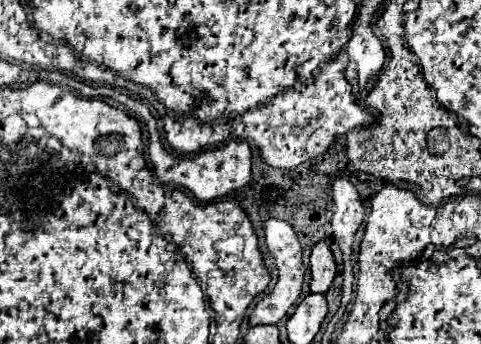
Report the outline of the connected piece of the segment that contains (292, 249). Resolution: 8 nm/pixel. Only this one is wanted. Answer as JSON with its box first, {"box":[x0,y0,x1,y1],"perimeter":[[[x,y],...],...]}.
{"box":[249,218,305,326],"perimeter":[[[269,218],[265,222],[265,238],[267,238],[267,250],[275,256],[275,262],[279,268],[279,280],[277,280],[275,288],[263,300],[259,300],[255,304],[255,308],[251,310],[251,316],[249,316],[251,326],[277,324],[287,314],[287,310],[295,304],[295,300],[299,298],[301,286],[303,286],[303,276],[305,276],[305,264],[301,260],[301,244],[299,244],[295,230],[287,222]]]}

